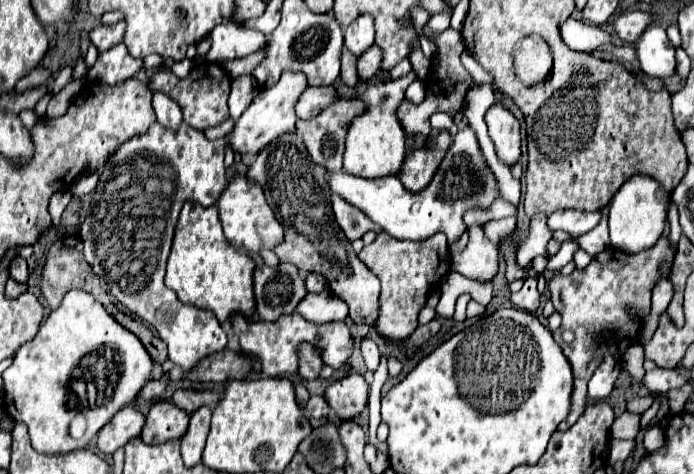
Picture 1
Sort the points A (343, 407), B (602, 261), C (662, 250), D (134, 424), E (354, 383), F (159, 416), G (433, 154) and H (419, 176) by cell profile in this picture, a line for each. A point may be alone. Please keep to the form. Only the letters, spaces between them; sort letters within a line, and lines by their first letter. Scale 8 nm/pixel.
A E
B C
D
F
G H

